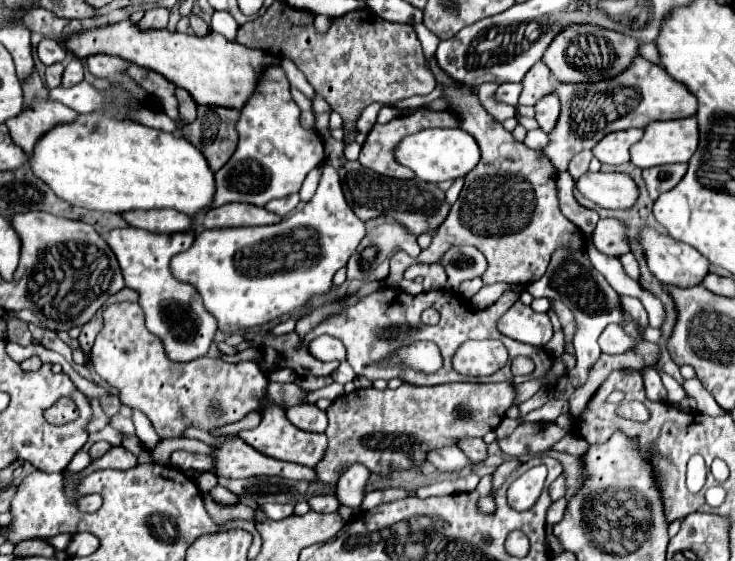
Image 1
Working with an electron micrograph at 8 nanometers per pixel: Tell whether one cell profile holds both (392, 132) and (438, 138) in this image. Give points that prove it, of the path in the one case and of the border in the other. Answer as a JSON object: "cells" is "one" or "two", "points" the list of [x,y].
{"cells":"two","points":[[398,161],[395,161],[395,147],[407,135],[412,135],[428,128],[460,128]]}

